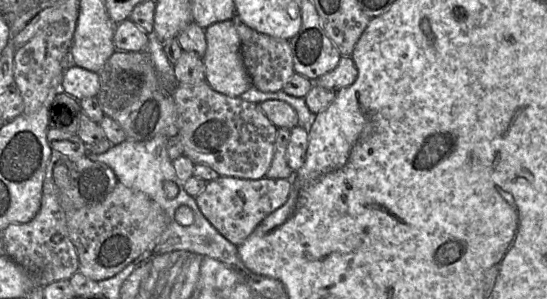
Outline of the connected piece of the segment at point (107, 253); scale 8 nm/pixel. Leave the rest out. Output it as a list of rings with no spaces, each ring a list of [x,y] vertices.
[[[56,166],[53,178],[59,201],[66,210],[68,234],[78,255],[78,272],[91,280],[98,282],[118,274],[147,250],[167,227],[167,215],[155,200],[121,182],[102,202],[72,210],[67,194],[71,178],[66,167]]]

